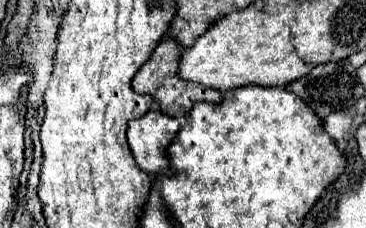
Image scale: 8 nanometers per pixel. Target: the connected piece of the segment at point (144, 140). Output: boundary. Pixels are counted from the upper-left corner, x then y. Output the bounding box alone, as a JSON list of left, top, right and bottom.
[128,110,180,176]

